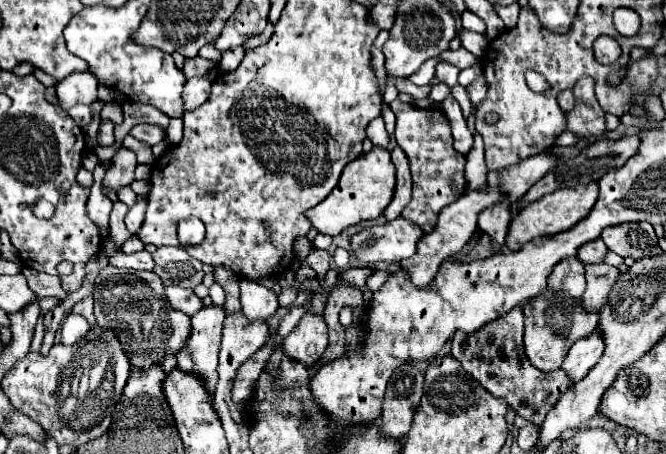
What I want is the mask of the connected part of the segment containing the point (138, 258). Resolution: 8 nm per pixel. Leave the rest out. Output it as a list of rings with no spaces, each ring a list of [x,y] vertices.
[[[141,250],[135,254],[115,252],[113,256],[109,256],[109,264],[117,266],[117,268],[127,268],[127,270],[153,270],[153,266],[155,266],[155,262],[147,250]]]

